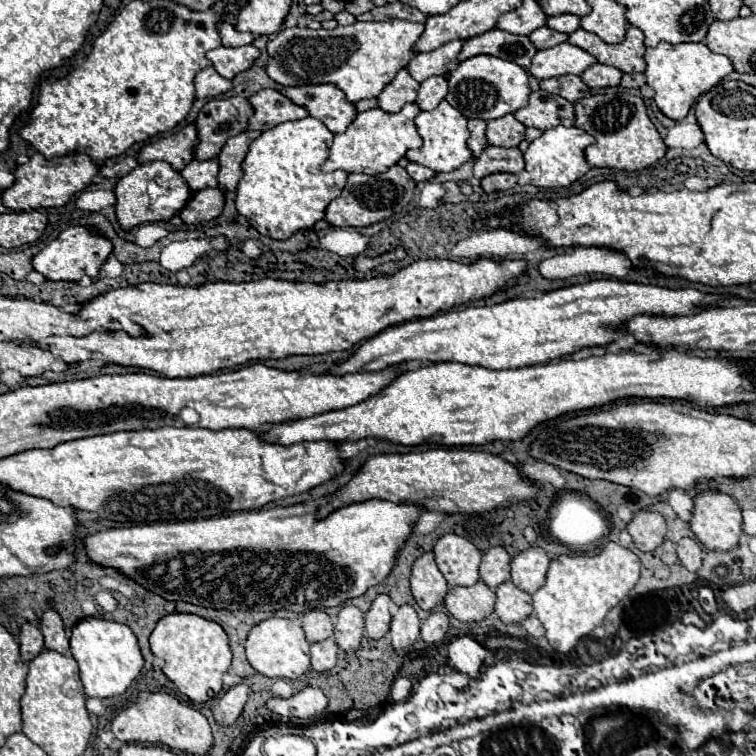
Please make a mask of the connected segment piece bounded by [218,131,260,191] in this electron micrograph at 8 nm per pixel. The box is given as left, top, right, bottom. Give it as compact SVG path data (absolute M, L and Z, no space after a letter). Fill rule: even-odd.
M244 131L236 137L230 137L226 145L222 147L222 153L218 155L220 161L220 175L218 183L224 189L236 189L238 181L242 179L242 161L250 149L250 143L260 135L260 131Z

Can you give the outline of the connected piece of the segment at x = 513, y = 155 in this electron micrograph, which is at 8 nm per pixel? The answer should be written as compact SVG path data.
M488 145L482 155L476 159L474 165L474 177L482 179L490 173L520 173L526 167L526 161L522 157L522 151L518 147L504 149Z

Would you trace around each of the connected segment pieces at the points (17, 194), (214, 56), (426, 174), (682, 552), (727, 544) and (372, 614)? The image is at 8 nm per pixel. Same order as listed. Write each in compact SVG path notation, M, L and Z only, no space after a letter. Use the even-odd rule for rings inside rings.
M34 153L30 157L30 163L20 165L14 175L16 181L12 187L8 187L2 193L2 201L6 207L14 211L30 211L30 209L48 209L48 207L64 207L70 203L70 199L86 189L94 177L98 175L100 167L94 159L90 159L86 153L72 153L56 159L46 159L42 153Z
M254 45L218 47L206 53L206 57L212 61L212 65L222 77L234 79L238 73L248 71L254 65L254 61L260 57L260 51Z
M408 163L406 171L410 173L410 177L412 177L416 183L430 181L430 179L434 179L434 175L436 175L432 169L428 169L428 167L424 167L424 165L418 165L418 163Z
M684 537L678 541L678 559L680 563L688 569L688 571L696 571L702 565L702 547L698 545L698 541Z
M708 489L698 493L694 497L690 529L706 549L728 551L742 535L740 507L722 491Z
M380 593L372 601L368 613L366 613L366 635L370 639L380 639L390 631L390 597Z

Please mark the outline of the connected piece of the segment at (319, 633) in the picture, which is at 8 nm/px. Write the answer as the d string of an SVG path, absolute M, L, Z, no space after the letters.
M312 609L302 617L302 629L306 633L306 639L310 643L324 641L326 637L332 637L334 623L322 609Z

